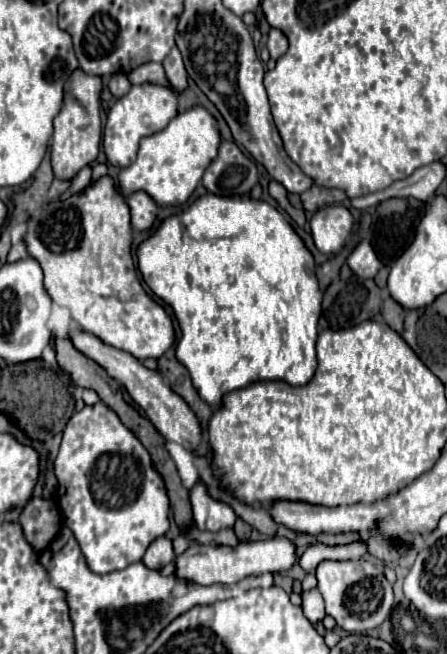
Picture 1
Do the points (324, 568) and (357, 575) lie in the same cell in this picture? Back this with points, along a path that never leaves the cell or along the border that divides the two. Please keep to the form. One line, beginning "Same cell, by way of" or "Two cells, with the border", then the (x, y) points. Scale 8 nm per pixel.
Same cell, by way of (348, 573)

